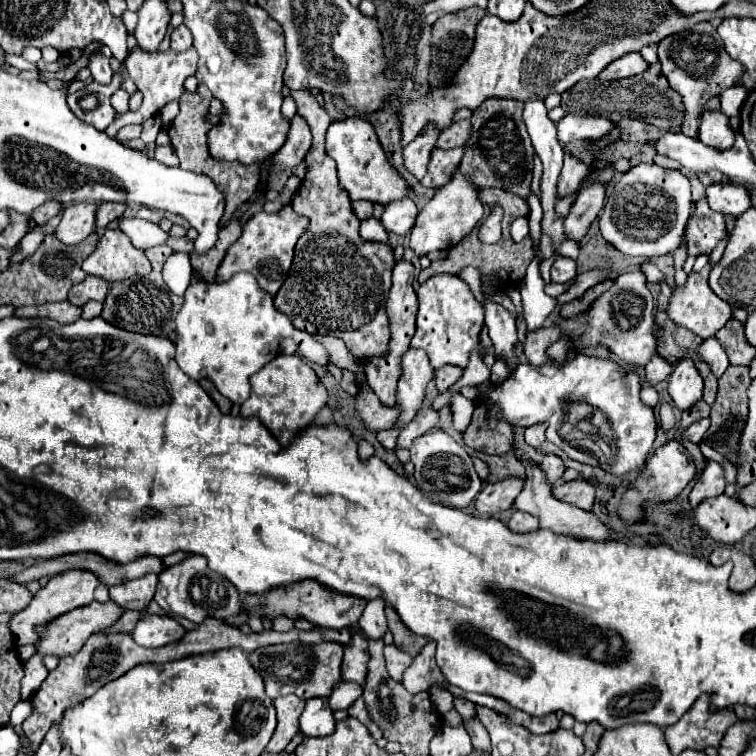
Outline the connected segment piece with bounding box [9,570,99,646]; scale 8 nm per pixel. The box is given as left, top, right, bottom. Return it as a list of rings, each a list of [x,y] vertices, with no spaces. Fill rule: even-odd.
[[[69,570],[69,572],[57,574],[55,578],[51,578],[49,584],[43,586],[33,596],[31,604],[25,610],[13,614],[13,618],[9,622],[9,630],[11,630],[11,634],[15,634],[17,646],[25,646],[25,644],[33,644],[35,646],[39,642],[39,634],[37,634],[39,626],[49,624],[51,620],[55,620],[57,616],[61,616],[65,612],[71,612],[71,610],[81,608],[81,606],[87,606],[93,600],[93,590],[97,586],[99,586],[99,580],[95,578],[95,574],[85,572],[85,570]]]

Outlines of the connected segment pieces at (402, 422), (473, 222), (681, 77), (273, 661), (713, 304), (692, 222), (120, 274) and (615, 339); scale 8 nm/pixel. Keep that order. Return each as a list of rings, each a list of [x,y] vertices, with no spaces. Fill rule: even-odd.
[[[411,348],[403,356],[403,374],[397,382],[397,406],[401,408],[401,416],[395,426],[407,426],[423,404],[425,388],[433,380],[433,368],[423,350]]]
[[[455,172],[451,180],[435,192],[435,196],[429,200],[429,204],[419,212],[417,222],[411,230],[409,246],[417,256],[423,256],[433,250],[449,250],[451,246],[459,244],[463,236],[471,234],[471,230],[477,226],[477,222],[483,218],[483,204],[479,200],[479,190],[471,182],[471,178],[463,176],[461,172]]]
[[[699,22],[679,34],[671,34],[663,38],[657,44],[659,62],[663,66],[663,74],[669,80],[669,84],[683,96],[685,102],[685,122],[683,122],[683,134],[689,138],[697,138],[699,132],[699,112],[701,106],[719,94],[721,90],[737,84],[737,80],[743,74],[743,66],[739,62],[733,62],[731,56],[723,50],[723,44],[717,36],[717,30],[709,22]]]
[[[321,642],[321,644],[275,644],[265,646],[249,654],[251,664],[261,674],[265,682],[265,692],[269,698],[295,694],[301,700],[309,698],[327,698],[337,682],[341,682],[341,660],[343,660],[343,646],[335,642]]]
[[[707,264],[699,272],[687,274],[687,282],[673,290],[673,296],[671,296],[669,306],[665,310],[667,316],[675,324],[685,326],[687,330],[695,332],[699,338],[711,338],[711,330],[719,330],[725,324],[725,318],[731,318],[731,306],[727,302],[723,302],[719,296],[715,296],[707,284],[709,272],[711,272],[711,266]]]
[[[707,198],[695,204],[695,214],[687,222],[685,242],[689,256],[711,254],[725,236],[725,218],[707,206]]]
[[[105,230],[91,256],[83,262],[85,274],[99,276],[107,282],[127,280],[151,272],[143,250],[137,250],[121,230]]]
[[[641,272],[619,274],[613,280],[613,286],[593,302],[587,314],[589,326],[583,334],[585,346],[607,346],[613,354],[617,354],[623,362],[645,366],[653,354],[657,354],[655,346],[655,328],[653,328],[653,296],[647,288],[645,276]]]

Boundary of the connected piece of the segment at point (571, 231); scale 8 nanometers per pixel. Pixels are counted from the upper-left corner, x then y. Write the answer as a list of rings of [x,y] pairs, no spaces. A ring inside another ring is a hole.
[[[589,184],[583,186],[579,198],[571,206],[569,214],[563,220],[563,232],[567,240],[581,242],[587,234],[591,222],[599,216],[599,210],[605,202],[605,186],[603,184]]]

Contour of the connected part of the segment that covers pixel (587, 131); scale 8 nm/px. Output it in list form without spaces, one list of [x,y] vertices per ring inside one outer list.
[[[567,114],[563,120],[557,122],[557,136],[559,142],[565,146],[573,140],[595,140],[603,138],[611,132],[613,122],[609,118],[583,118]]]

